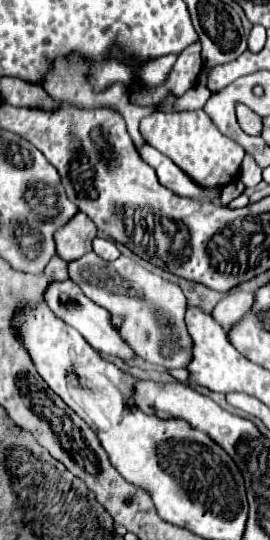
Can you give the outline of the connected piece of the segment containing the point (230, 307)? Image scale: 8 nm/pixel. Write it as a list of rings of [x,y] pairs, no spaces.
[[[232,292],[226,298],[220,300],[220,304],[216,304],[212,318],[216,318],[216,322],[220,322],[220,326],[224,326],[224,330],[228,330],[232,324],[236,324],[244,314],[248,314],[248,310],[252,308],[254,296],[248,292]]]

